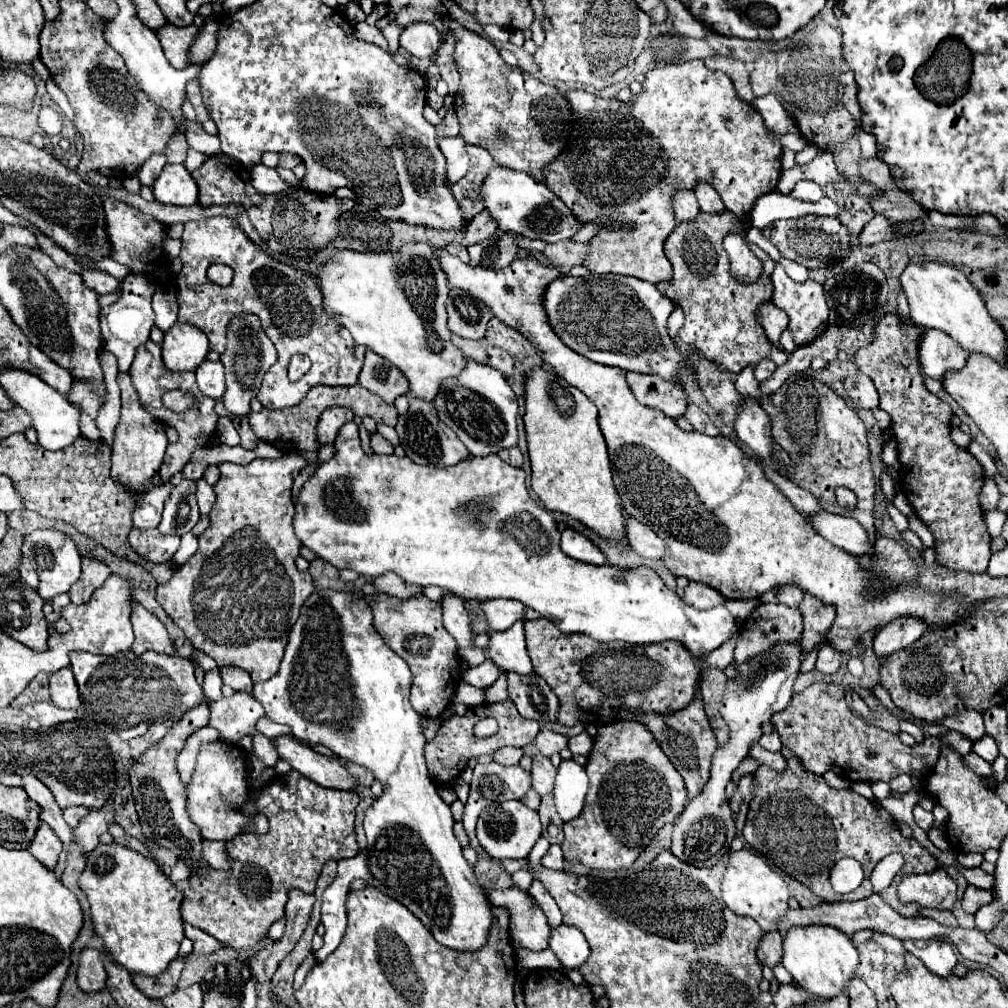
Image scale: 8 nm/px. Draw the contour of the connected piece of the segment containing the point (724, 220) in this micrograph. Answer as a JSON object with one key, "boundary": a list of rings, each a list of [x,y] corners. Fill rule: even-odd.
{"boundary":[[[699,213],[693,221],[681,221],[665,241],[665,257],[673,265],[673,277],[667,281],[667,297],[679,305],[685,313],[685,325],[679,331],[683,343],[703,353],[709,361],[725,367],[731,373],[739,373],[747,365],[757,365],[761,359],[771,359],[777,365],[787,363],[787,353],[775,349],[761,323],[755,319],[755,309],[761,303],[771,301],[771,257],[757,245],[750,248],[763,263],[763,273],[755,283],[741,283],[729,271],[729,257],[723,249],[723,237],[735,229],[735,217],[731,213]]]}

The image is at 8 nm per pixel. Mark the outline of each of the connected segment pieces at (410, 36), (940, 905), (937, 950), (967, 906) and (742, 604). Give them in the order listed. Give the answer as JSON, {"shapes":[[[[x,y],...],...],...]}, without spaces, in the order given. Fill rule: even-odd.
{"shapes":[[[[411,23],[401,33],[401,49],[413,57],[433,57],[439,47],[439,31],[431,23]]],[[[935,869],[925,875],[903,875],[897,893],[903,903],[915,901],[921,907],[949,911],[955,903],[955,889],[955,881],[945,871]]],[[[935,939],[925,949],[918,949],[911,940],[905,940],[903,943],[906,951],[917,955],[925,963],[925,967],[929,971],[933,971],[935,975],[939,975],[943,979],[947,979],[947,977],[953,975],[953,967],[957,965],[959,957],[953,951],[951,943]]],[[[967,885],[965,889],[965,895],[963,895],[963,909],[967,913],[975,913],[981,905],[985,903],[991,903],[991,893],[989,891],[983,891],[979,887],[973,887],[973,885]]],[[[753,599],[753,601],[727,601],[725,603],[729,613],[733,617],[739,617],[739,619],[745,619],[757,605],[759,605],[759,599]]]]}

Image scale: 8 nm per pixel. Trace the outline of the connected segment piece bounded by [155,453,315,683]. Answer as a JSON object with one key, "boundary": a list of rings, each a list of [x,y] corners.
{"boundary":[[[287,453],[283,455],[281,459],[255,459],[251,461],[249,465],[238,465],[235,463],[221,463],[219,465],[220,477],[219,481],[215,483],[213,491],[215,491],[215,505],[213,505],[213,511],[209,513],[209,519],[211,519],[211,525],[207,527],[207,531],[203,531],[197,539],[199,539],[199,549],[197,553],[179,569],[175,569],[173,577],[159,585],[155,589],[155,601],[167,611],[167,615],[177,623],[177,627],[183,629],[185,637],[191,641],[191,645],[203,653],[207,653],[209,657],[213,657],[217,661],[217,665],[233,665],[233,667],[239,667],[243,671],[247,671],[253,679],[253,683],[263,683],[267,681],[269,677],[273,677],[277,671],[279,671],[279,663],[283,659],[283,651],[287,647],[287,639],[289,639],[289,631],[291,631],[291,625],[297,621],[299,617],[299,609],[301,605],[305,603],[305,599],[315,591],[313,587],[313,581],[311,581],[311,575],[305,573],[305,571],[297,571],[295,567],[295,559],[299,557],[299,539],[293,531],[293,515],[295,515],[295,507],[291,503],[291,485],[293,485],[293,477],[291,473],[293,471],[301,471],[303,467],[307,465],[307,461],[295,453]]]}

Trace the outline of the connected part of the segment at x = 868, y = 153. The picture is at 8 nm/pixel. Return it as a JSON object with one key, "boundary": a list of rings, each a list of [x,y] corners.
{"boundary":[[[859,131],[859,145],[861,145],[861,157],[865,159],[875,159],[877,157],[877,139],[867,133],[867,131]]]}

